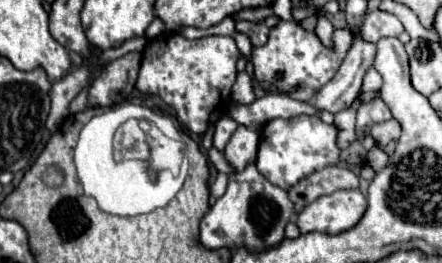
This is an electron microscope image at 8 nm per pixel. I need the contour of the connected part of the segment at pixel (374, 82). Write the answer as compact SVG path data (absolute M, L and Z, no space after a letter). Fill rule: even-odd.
M370 67L370 69L368 69L368 81L364 81L362 91L378 91L380 85L382 85L380 73L378 73L374 67Z

